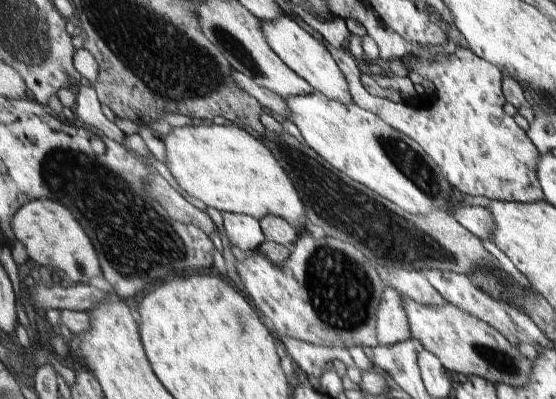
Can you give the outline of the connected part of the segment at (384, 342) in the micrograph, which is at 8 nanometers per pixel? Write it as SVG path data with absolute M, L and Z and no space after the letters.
M386 288L380 296L380 302L374 310L374 338L378 346L392 346L400 342L408 342L410 328L408 318L402 308L400 292L394 288Z

